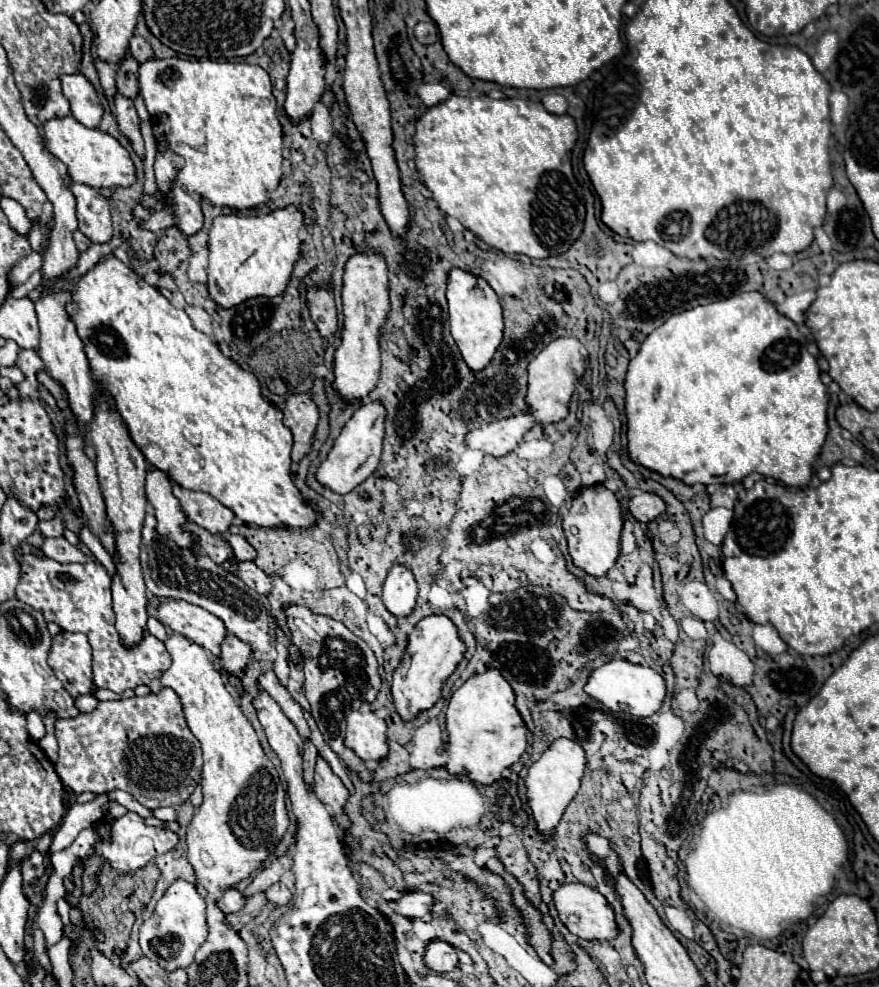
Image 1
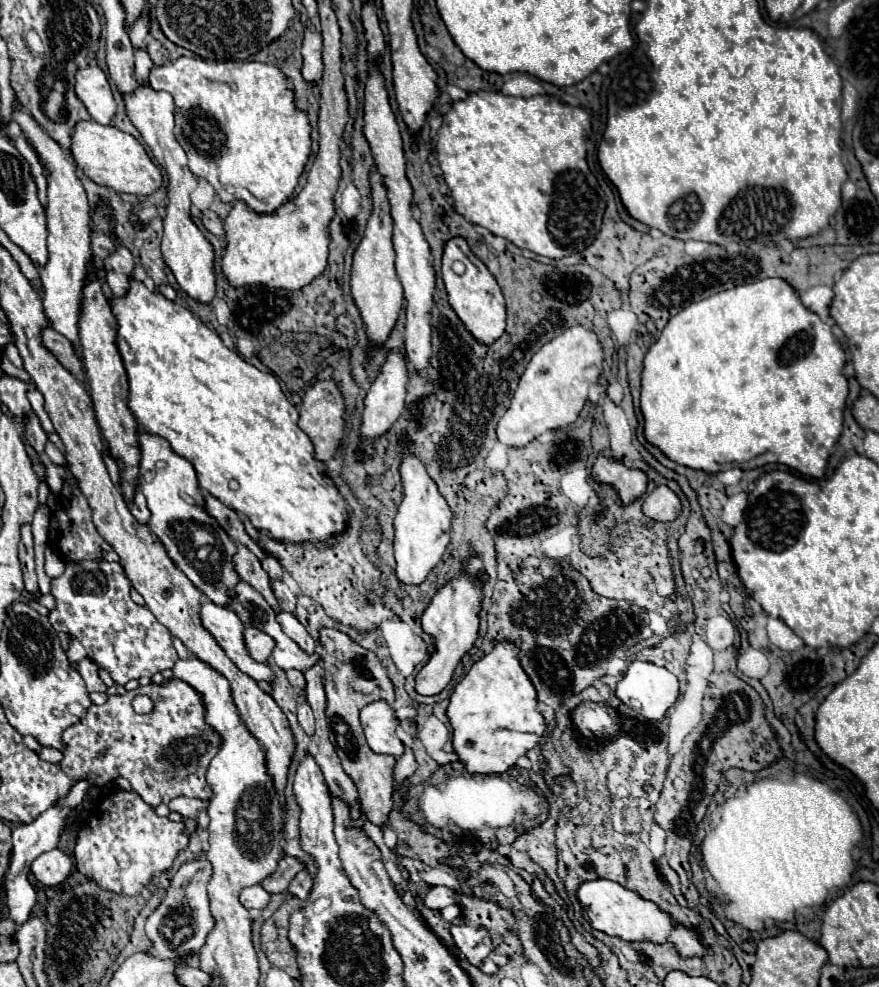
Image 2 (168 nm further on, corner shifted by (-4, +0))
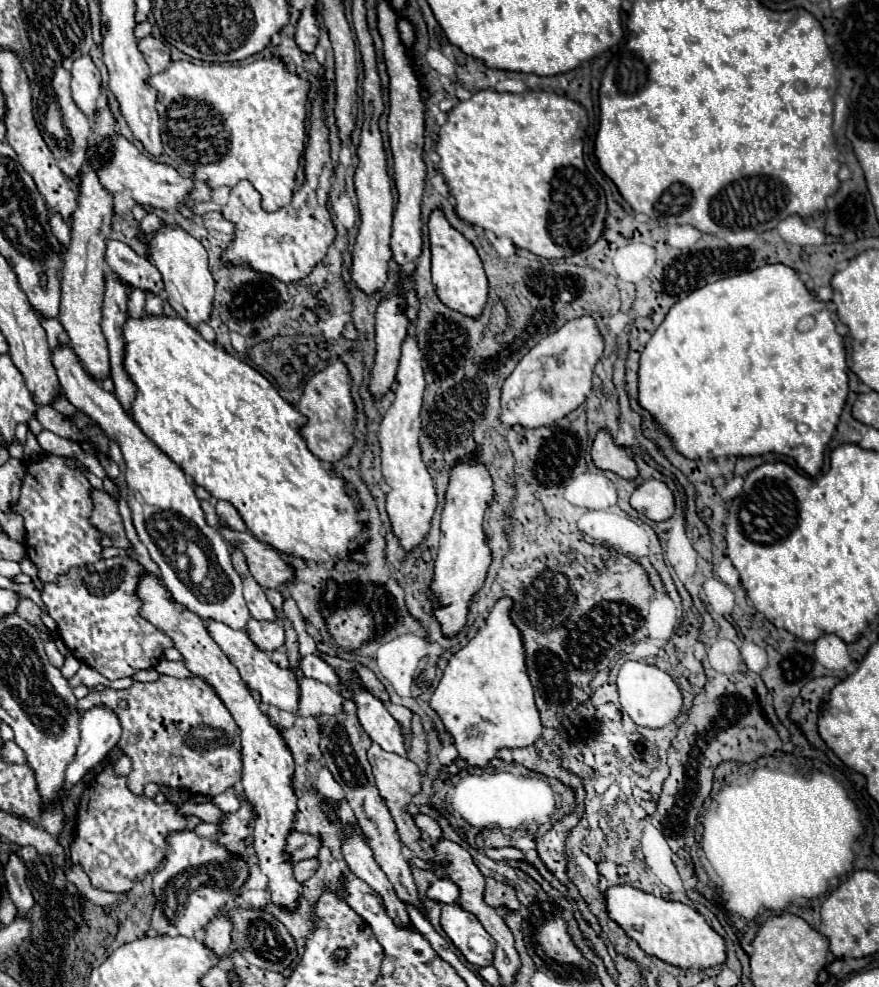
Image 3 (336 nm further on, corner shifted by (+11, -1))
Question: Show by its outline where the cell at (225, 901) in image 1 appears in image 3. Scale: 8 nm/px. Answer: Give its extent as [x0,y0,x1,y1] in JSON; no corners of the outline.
[241,890,267,908]

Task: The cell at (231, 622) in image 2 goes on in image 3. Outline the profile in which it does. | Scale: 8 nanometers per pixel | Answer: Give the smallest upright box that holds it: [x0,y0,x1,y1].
[205,620,297,712]

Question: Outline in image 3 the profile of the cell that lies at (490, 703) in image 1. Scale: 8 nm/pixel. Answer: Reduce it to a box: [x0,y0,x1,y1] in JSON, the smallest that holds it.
[429,598,541,768]

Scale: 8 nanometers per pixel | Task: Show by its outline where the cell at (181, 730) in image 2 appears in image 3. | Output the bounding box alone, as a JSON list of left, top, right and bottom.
[77,674,239,798]

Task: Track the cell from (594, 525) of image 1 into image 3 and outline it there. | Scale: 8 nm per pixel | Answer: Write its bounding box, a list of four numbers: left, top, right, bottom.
[591,430,637,480]

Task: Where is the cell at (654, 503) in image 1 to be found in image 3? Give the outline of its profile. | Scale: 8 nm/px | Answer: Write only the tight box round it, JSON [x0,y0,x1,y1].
[631,480,673,522]

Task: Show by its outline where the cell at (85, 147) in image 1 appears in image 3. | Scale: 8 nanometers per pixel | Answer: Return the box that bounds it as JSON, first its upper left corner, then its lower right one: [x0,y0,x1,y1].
[95,134,193,210]

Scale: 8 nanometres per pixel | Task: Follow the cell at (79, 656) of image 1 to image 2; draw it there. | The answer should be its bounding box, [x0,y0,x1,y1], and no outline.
[66,639,86,663]

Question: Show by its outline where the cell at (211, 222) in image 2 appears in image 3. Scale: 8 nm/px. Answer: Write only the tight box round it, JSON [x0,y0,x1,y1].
[201,212,233,234]

